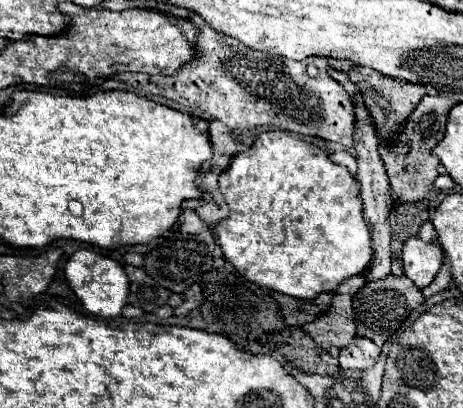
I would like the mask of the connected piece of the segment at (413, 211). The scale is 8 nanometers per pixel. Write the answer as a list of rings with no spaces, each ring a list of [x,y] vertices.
[[[420,200],[416,204],[394,204],[390,212],[392,260],[400,260],[404,240],[410,236],[418,236],[418,230],[428,220],[428,216],[428,200]]]

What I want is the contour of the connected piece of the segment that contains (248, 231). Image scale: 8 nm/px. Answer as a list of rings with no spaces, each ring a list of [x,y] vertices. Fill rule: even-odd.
[[[280,130],[260,132],[248,150],[232,156],[218,184],[232,212],[230,218],[216,228],[224,258],[258,286],[312,300],[322,292],[330,292],[342,280],[364,272],[374,258],[356,176],[350,174],[348,168],[332,162],[330,152],[316,144]]]

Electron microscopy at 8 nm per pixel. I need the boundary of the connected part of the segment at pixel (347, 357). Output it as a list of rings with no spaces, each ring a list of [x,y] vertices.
[[[354,336],[352,342],[340,350],[338,362],[340,362],[340,368],[364,370],[364,368],[370,368],[372,364],[376,364],[378,356],[380,356],[380,348],[372,340]]]

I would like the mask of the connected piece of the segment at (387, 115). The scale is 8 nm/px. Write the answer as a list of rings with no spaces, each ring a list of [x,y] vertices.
[[[352,66],[348,70],[348,76],[362,90],[364,104],[376,124],[380,140],[392,138],[396,134],[396,128],[400,128],[400,124],[404,124],[404,120],[408,118],[408,112],[412,112],[412,108],[416,108],[416,104],[426,94],[426,90],[420,84],[410,84],[404,80],[388,80],[386,76],[378,76],[376,72],[372,72],[372,68],[364,66]]]

